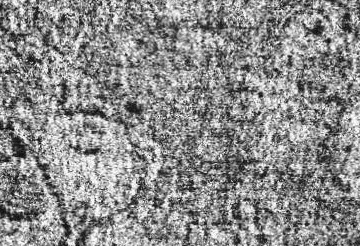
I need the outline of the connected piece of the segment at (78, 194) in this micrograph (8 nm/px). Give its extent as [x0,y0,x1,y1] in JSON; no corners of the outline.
[33,110,143,220]

